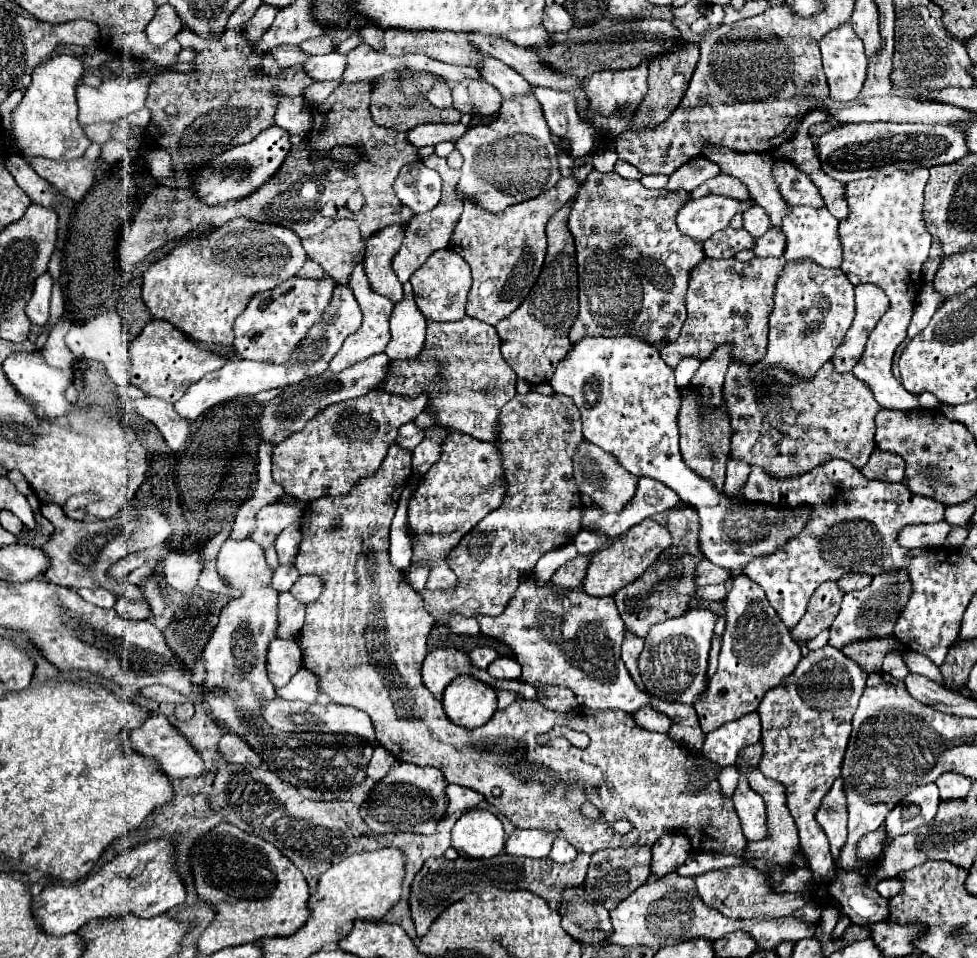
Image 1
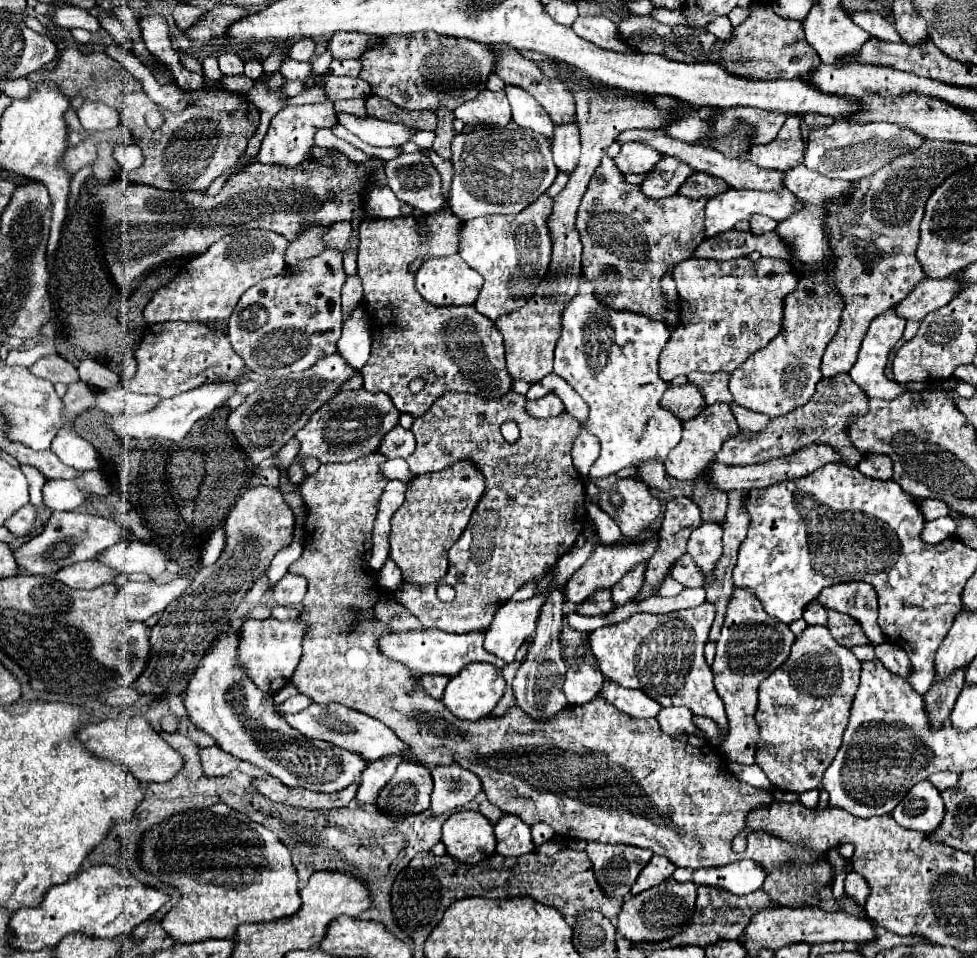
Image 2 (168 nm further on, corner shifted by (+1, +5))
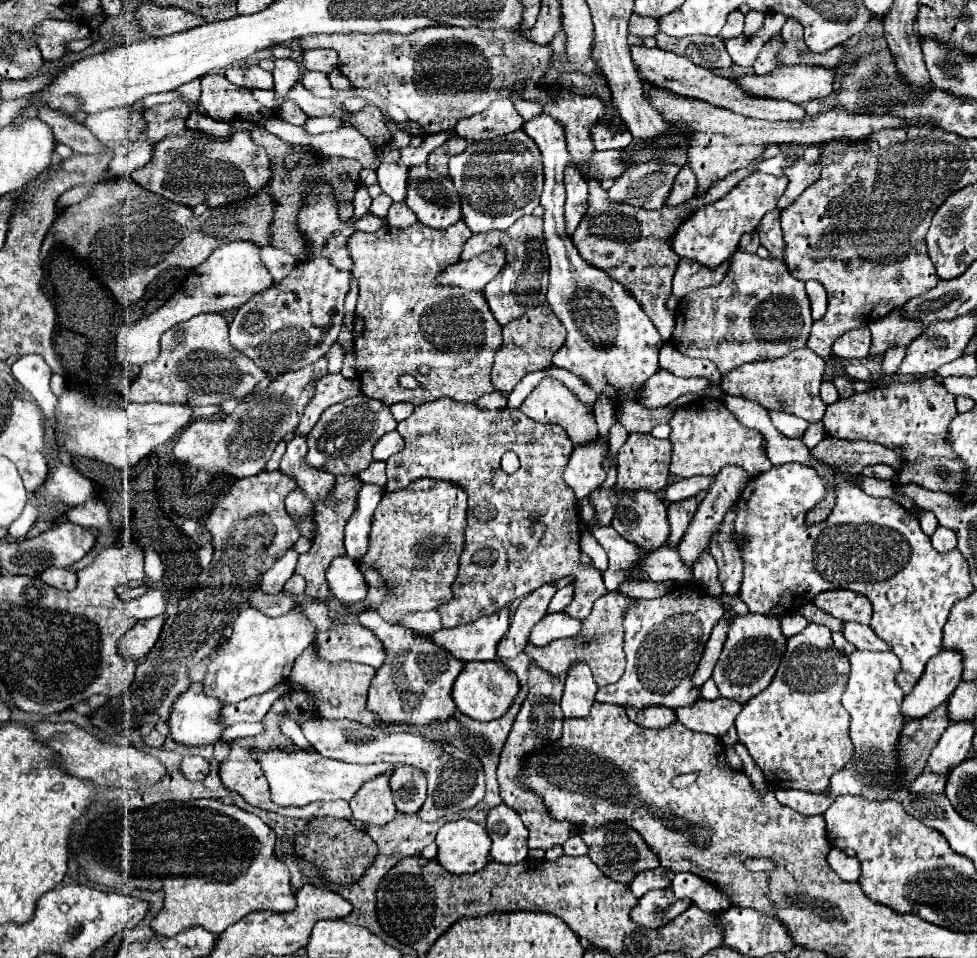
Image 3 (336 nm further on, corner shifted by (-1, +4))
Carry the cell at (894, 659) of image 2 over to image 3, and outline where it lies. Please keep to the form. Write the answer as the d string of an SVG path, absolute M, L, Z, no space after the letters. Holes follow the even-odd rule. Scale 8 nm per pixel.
M844 623L842 635L856 649L872 649L872 651L888 651L888 647L876 637L876 633L862 623Z

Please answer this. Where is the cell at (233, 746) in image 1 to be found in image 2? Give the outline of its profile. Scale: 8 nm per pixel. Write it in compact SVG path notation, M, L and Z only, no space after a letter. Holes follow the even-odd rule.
M208 746L200 750L200 760L206 776L224 776L238 768L240 760L224 752L220 746Z

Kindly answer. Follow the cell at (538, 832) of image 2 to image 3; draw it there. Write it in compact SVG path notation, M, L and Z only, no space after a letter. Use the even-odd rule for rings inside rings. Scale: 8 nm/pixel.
M530 663L530 693L524 701L524 705L520 707L520 713L512 725L512 731L504 743L504 749L500 753L500 765L498 765L498 783L500 783L500 797L502 801L512 807L522 823L528 829L528 847L530 849L550 849L554 845L562 845L566 839L570 839L572 835L578 835L578 827L574 823L568 821L556 821L548 815L548 809L544 807L544 799L540 799L538 795L534 795L534 791L530 787L524 787L524 783L520 783L520 771L522 771L522 763L526 761L528 755L544 749L546 745L554 743L556 739L560 739L562 735L562 709L560 709L560 697L562 697L562 687L564 683L560 683L558 677L548 675L546 671L540 671L534 663Z

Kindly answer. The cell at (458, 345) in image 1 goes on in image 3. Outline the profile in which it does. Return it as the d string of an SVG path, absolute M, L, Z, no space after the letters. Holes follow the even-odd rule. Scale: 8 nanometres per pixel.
M462 221L462 223L456 223L444 231L436 231L432 227L422 227L422 223L414 223L412 227L406 227L406 229L394 229L390 225L382 227L380 231L376 233L354 233L346 247L354 259L354 269L352 269L352 277L358 279L358 303L356 303L356 321L354 321L354 351L356 351L356 371L360 375L360 383L362 383L362 393L370 399L378 399L382 401L384 405L392 405L392 403L398 403L398 401L408 401L412 405L420 405L420 403L428 403L432 399L440 399L440 397L450 397L450 399L456 399L456 401L462 401L462 403L472 403L476 401L480 395L484 393L492 393L494 391L494 385L490 381L490 371L492 371L492 363L494 363L494 353L498 351L498 347L502 345L502 327L496 323L486 299L484 299L484 293L482 291L460 291L460 287L440 287L440 283L436 283L436 275L440 275L440 271L444 271L444 267L452 265L452 263L458 263L460 261L460 251L464 247L464 243L472 237L472 231L468 231L468 225ZM418 365L428 365L430 367L430 373L428 375L418 375ZM408 373L412 375L420 387L416 389L406 389L400 385L400 377Z

